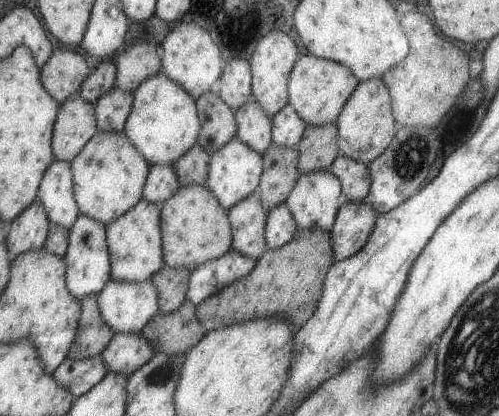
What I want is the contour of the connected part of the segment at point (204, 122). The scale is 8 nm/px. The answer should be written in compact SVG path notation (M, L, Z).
M216 90L197 98L196 107L201 123L198 145L211 155L237 136L235 111L221 100Z

